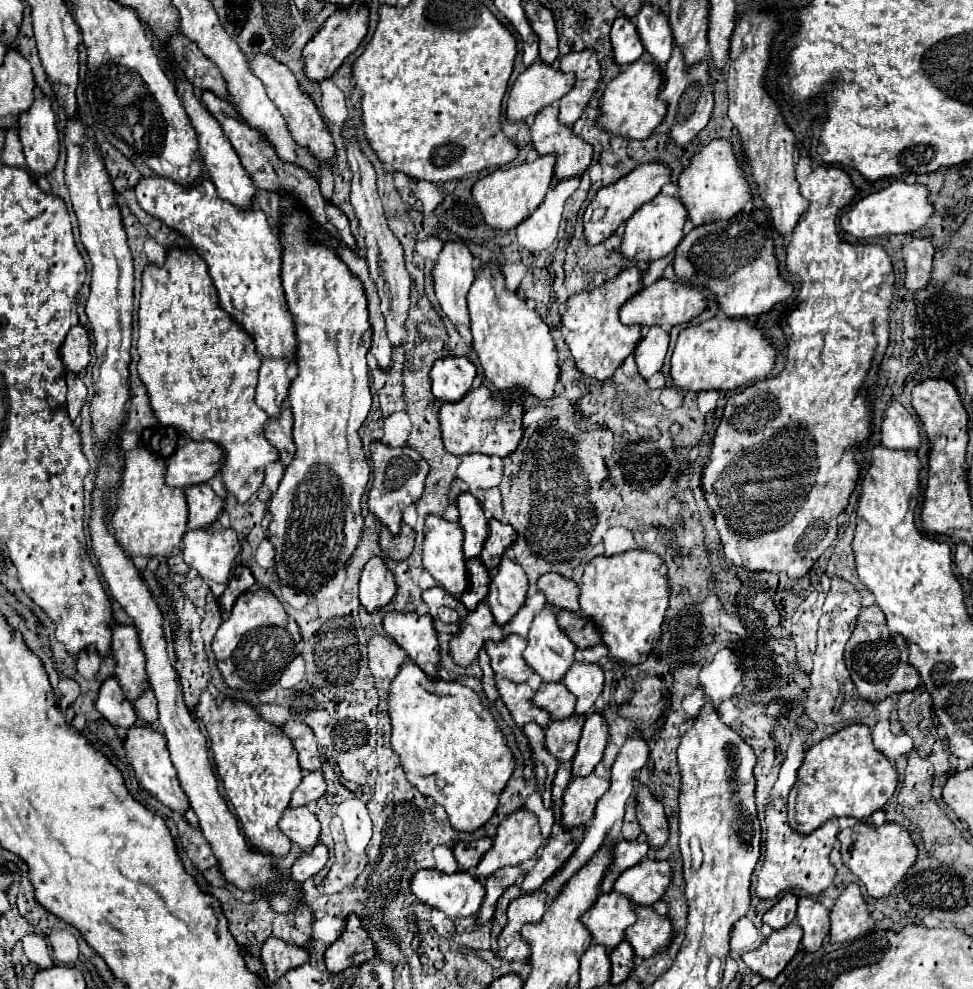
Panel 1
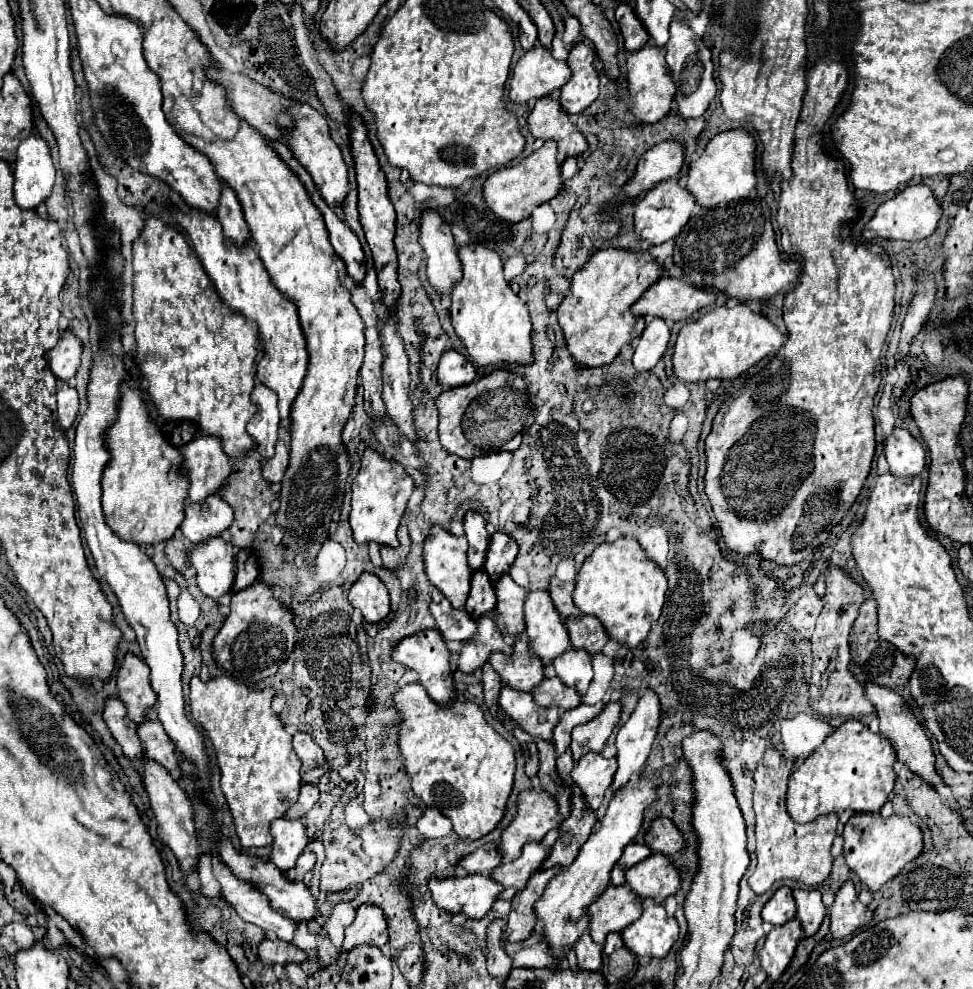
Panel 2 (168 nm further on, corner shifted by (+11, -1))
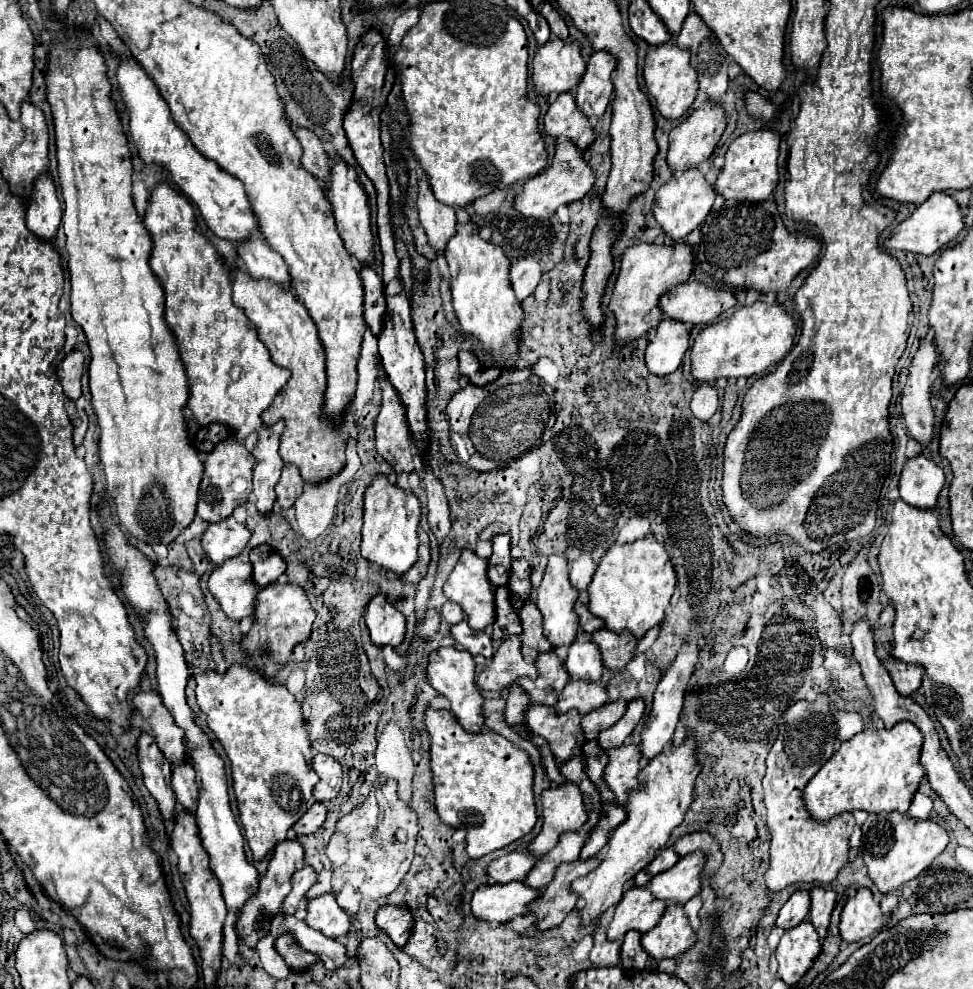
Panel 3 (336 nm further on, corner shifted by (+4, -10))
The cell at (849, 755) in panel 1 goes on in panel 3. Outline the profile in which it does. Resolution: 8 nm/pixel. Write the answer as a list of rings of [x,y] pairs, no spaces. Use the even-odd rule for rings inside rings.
[[[900,722],[890,730],[862,730],[854,738],[840,744],[832,758],[810,778],[808,788],[804,788],[804,806],[808,814],[818,822],[830,822],[834,816],[844,812],[864,810],[868,814],[876,812],[906,812],[910,800],[918,788],[924,768],[920,766],[922,734],[912,722]]]

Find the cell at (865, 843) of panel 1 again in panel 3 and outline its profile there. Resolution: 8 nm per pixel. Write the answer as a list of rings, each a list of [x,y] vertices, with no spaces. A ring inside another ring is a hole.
[[[880,812],[870,814],[862,824],[862,842],[862,858],[870,880],[882,894],[888,894],[914,880],[924,868],[932,864],[932,860],[946,848],[948,832],[932,820],[914,820],[900,812]]]

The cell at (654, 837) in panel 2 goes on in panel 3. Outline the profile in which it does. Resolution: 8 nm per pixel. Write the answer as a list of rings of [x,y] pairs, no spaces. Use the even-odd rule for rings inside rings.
[[[692,832],[692,834],[684,834],[680,836],[672,850],[678,854],[678,856],[684,856],[684,854],[694,854],[694,852],[704,852],[706,856],[706,864],[704,864],[704,872],[710,876],[718,870],[720,862],[722,862],[722,854],[720,854],[720,846],[718,846],[718,840],[708,836],[708,832]]]

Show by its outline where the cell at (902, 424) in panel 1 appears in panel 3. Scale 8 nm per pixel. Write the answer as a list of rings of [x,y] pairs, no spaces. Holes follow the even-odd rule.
[[[912,456],[904,462],[900,474],[900,498],[916,508],[934,508],[940,488],[944,486],[944,472],[924,456]]]

